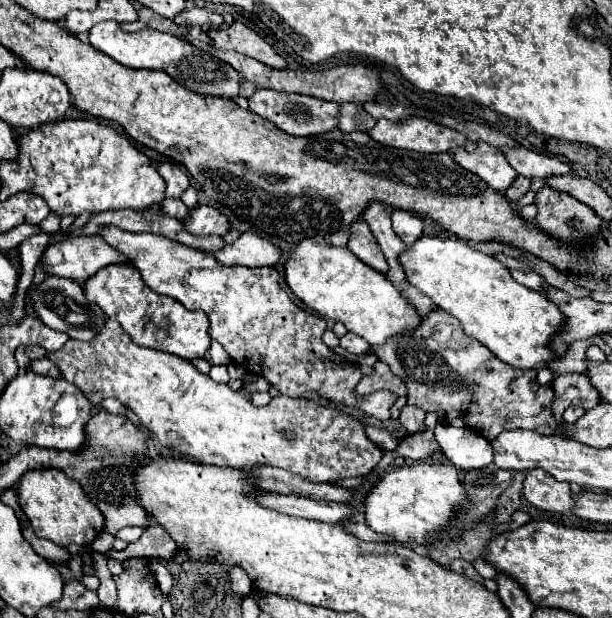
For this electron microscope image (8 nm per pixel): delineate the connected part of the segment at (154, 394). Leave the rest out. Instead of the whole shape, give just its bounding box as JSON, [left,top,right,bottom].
[47,320,383,482]

